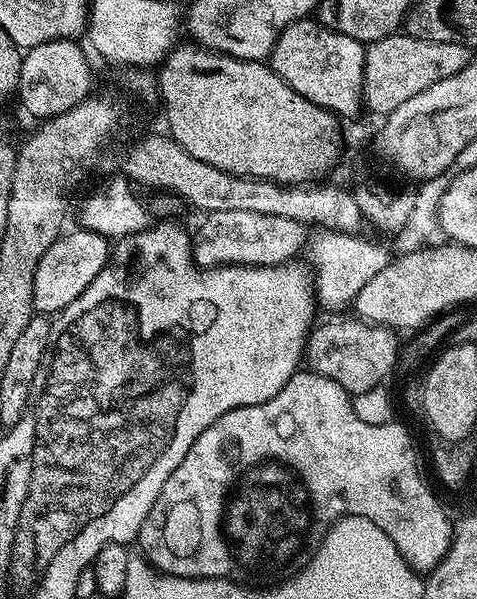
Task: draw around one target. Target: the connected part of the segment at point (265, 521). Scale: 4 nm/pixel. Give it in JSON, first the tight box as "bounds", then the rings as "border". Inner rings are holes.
{"bounds":[136,368,452,578],"border":[[[302,368],[286,381],[284,388],[280,388],[280,392],[276,392],[276,396],[272,396],[272,400],[264,400],[260,404],[236,408],[232,412],[220,416],[220,420],[216,420],[204,432],[200,432],[200,436],[192,444],[188,456],[184,456],[184,460],[180,460],[176,472],[172,472],[172,476],[168,476],[164,488],[160,488],[160,496],[156,496],[156,504],[152,504],[152,512],[148,512],[136,542],[137,545],[142,545],[143,551],[141,550],[141,553],[146,560],[155,569],[165,574],[176,574],[181,578],[230,578],[237,566],[250,566],[253,562],[260,561],[261,558],[275,558],[278,562],[286,562],[289,558],[296,557],[301,550],[313,551],[325,536],[326,531],[339,518],[348,514],[355,514],[361,518],[372,520],[372,524],[376,524],[376,528],[383,530],[392,540],[392,544],[396,544],[396,548],[402,553],[402,559],[409,566],[414,567],[415,571],[429,572],[433,570],[450,550],[452,521],[450,522],[445,508],[438,503],[437,496],[430,491],[429,484],[422,479],[422,474],[418,471],[418,454],[414,451],[413,436],[398,423],[398,420],[391,420],[379,426],[373,426],[364,420],[360,420],[360,416],[356,416],[354,411],[351,395],[346,393],[343,386],[336,384],[336,380],[332,380],[328,376],[320,376],[309,368]],[[309,498],[310,511],[290,510],[293,506],[308,501]],[[230,501],[234,501],[234,510],[238,514],[232,515],[225,522],[222,517],[225,516]]]}

